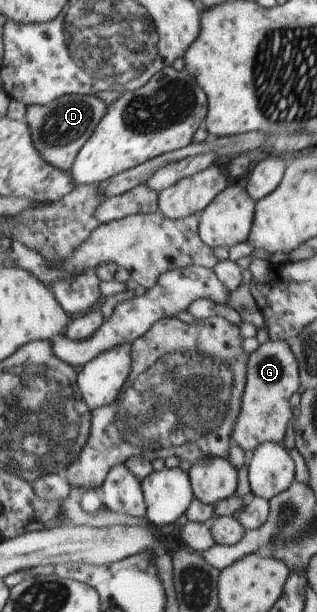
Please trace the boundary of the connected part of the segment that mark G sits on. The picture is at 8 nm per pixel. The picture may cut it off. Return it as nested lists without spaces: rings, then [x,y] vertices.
[[[264,338],[258,350],[249,354],[241,410],[232,434],[232,443],[242,451],[255,451],[266,442],[281,444],[284,441],[286,426],[293,418],[288,398],[300,388],[299,364],[296,362],[288,342],[272,342],[269,338]]]

